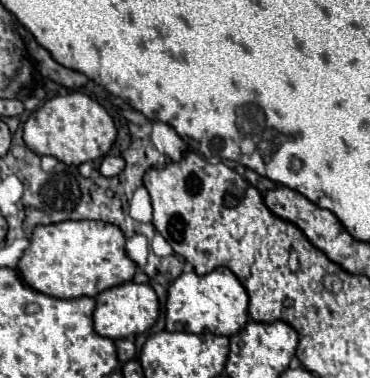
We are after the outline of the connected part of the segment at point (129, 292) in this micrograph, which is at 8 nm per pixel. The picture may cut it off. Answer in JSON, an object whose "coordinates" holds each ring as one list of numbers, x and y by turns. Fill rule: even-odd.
{"coordinates":[[125,282,125,284,107,288,105,292,97,294,95,302,97,302,97,306,93,310,95,332,105,338,111,338,111,340,137,336,137,334,145,332,147,328,151,328,159,316,159,302,157,302,153,288,149,288,149,284]]}

